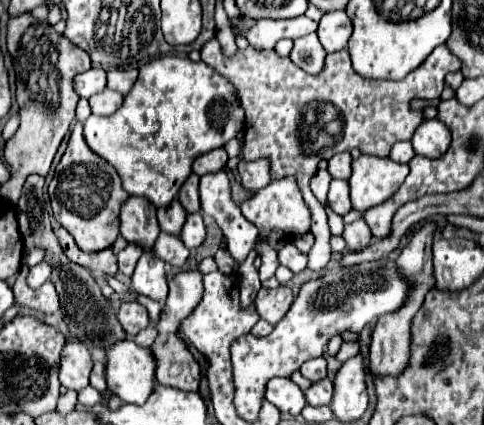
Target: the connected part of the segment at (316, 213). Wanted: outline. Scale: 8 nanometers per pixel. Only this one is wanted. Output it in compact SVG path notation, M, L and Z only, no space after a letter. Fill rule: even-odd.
M210 40L206 42L206 46L200 50L202 60L214 68L220 76L224 76L238 92L238 100L242 104L242 108L246 110L246 146L244 146L244 160L260 160L260 158L268 158L270 160L270 176L272 180L284 178L284 176L296 176L298 180L298 188L304 196L304 202L308 204L310 212L312 212L312 234L316 238L310 254L308 254L308 268L312 272L320 272L328 260L330 260L330 228L328 228L328 216L324 206L314 198L314 194L310 192L310 178L316 172L316 166L322 158L330 158L336 152L350 152L352 148L360 148L366 154L374 154L374 156L388 156L390 148L394 142L398 140L410 140L414 130L418 128L418 124L422 122L422 114L420 110L412 112L408 108L408 102L412 98L424 98L424 100L436 100L440 98L442 90L444 90L444 76L450 72L458 72L462 70L462 60L456 58L444 44L438 46L438 50L434 50L434 54L430 54L430 58L418 66L418 70L412 70L406 78L390 82L390 80L364 80L360 74L354 72L348 50L338 50L334 54L328 54L326 60L326 68L322 74L312 76L306 74L304 70L300 70L290 58L280 58L274 50L254 50L252 46L248 46L244 52L238 50L238 54L234 58L226 58L220 52L220 44L218 40ZM326 104L332 104L332 110L326 112Z

